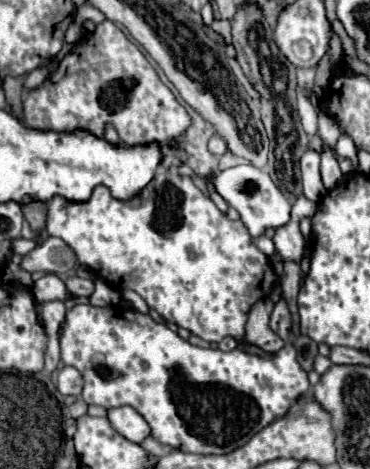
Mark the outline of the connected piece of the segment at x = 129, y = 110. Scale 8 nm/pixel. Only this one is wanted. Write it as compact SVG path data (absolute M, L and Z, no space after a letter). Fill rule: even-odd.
M104 20L96 26L94 32L84 34L70 54L62 58L58 68L30 92L30 96L24 102L24 124L34 130L54 130L54 132L74 132L74 130L86 130L98 138L104 136L106 124L112 124L120 140L126 146L146 146L150 142L158 142L162 146L168 146L172 140L182 140L186 130L192 124L190 114L186 108L174 98L170 88L158 78L156 70L150 66L150 62L144 58L144 54L124 36L124 32L110 20ZM120 84L132 84L128 92L124 92L126 104L120 106Z

